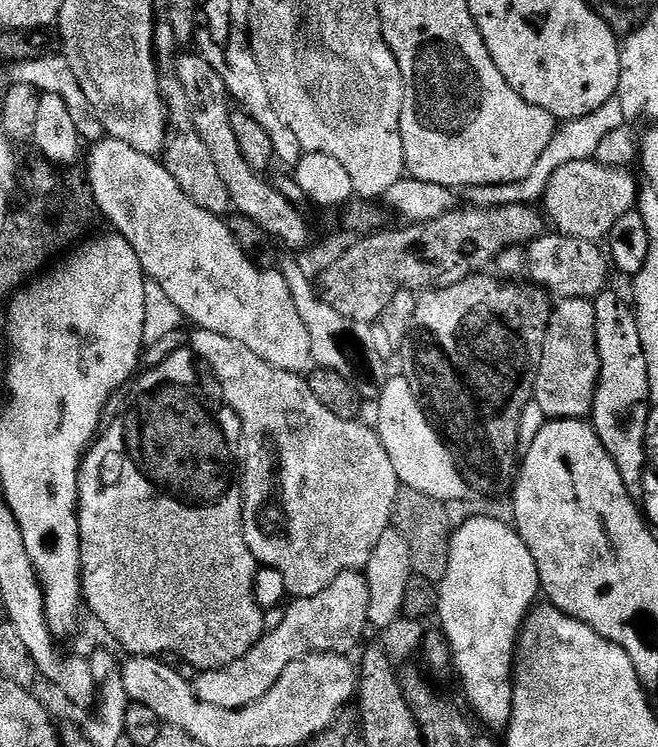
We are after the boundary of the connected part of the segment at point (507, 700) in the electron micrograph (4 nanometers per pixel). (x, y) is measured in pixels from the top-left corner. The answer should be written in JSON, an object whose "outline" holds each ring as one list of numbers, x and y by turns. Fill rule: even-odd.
{"outline":[[472,516,452,533,446,578,438,587,438,621,444,627,442,635,452,653,454,672,456,668,460,675,460,684,472,703,471,711,480,715,482,723,500,730,507,729,512,720,512,681,520,629,524,627,528,613,537,603,536,596,541,595,538,566,526,542,522,542,520,533,511,523,503,524,492,516]]}

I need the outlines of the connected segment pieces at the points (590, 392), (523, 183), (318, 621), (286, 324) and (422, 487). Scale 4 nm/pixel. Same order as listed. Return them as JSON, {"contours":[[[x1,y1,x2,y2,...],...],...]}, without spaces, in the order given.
{"contours":[[[570,298,553,307,536,379,534,400,548,420,582,420,592,415,599,386,600,362,592,300]],[[612,99,606,102,606,106,598,106,594,114,586,114,582,118,565,120,559,125,546,150,542,150,542,158,534,162,534,170,526,174,517,184,491,184,490,186,470,186,463,189,462,200,465,205,474,208,505,208,511,204,531,204,543,201,546,186,550,186,550,178,554,178,557,170,562,170,562,166,570,162,582,162,583,160,593,159,602,146,602,142,614,130,625,127,626,121,622,114,622,102,618,99]],[[363,571,343,572,322,590,322,594,314,594,310,598,301,600,293,599,283,609,284,617,280,620,277,628,269,627,261,636,259,642,248,651,245,656,238,658,238,662,230,662,230,666,222,666,213,672,200,672,194,680,194,687,200,700,210,702,212,706,223,708,245,708,258,698,262,698,278,682,282,670,290,666,298,658,308,655,310,652,338,652,341,654,351,653,351,648,364,636,364,631,369,631,368,615,370,614,370,586,368,577]],[[101,138,91,148,86,178,99,215,101,212,116,227,113,229,119,236,134,246,134,254,138,254,145,277,166,290,166,296,174,306,178,306,181,317,187,323,189,320,196,324,192,326,197,329,205,328,214,334,222,334,222,338,230,338,246,346,246,350,254,350,262,362,278,370,307,373,313,367,310,333,298,314,298,306,294,306,284,275,279,270,261,268,251,256,246,255,236,244,227,223,190,202,190,198,182,194,182,186,174,182,157,157,142,154,134,150,134,146,126,146,126,142,111,138]],[[396,374,380,396,378,431,404,488,413,488,445,502,467,498,470,493,468,481,464,479,439,431,428,423,428,416,416,401,416,395,410,390,410,382,403,374]]]}

